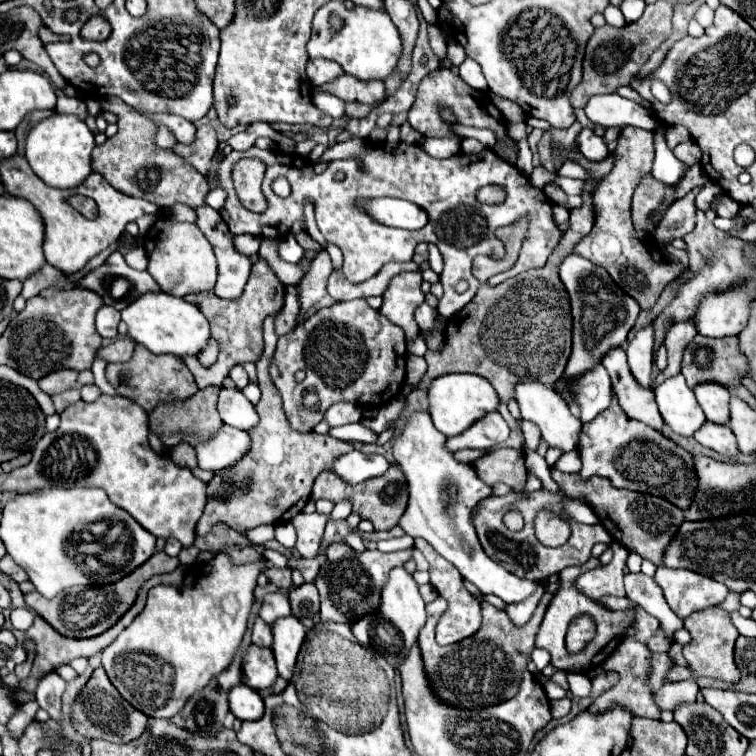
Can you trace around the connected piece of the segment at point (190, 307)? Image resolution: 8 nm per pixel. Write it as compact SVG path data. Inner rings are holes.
M165 292L139 296L139 300L121 310L121 318L129 326L129 336L137 344L143 344L153 354L171 354L175 358L185 356L197 358L199 352L211 340L211 326L209 320L203 316L203 312L199 312L195 304L189 304L183 298Z

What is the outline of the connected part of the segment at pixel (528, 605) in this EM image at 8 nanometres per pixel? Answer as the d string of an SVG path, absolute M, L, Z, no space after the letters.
M541 586L541 588L539 588L539 592L535 592L535 594L533 594L533 596L529 596L527 600L523 600L523 602L519 602L519 604L511 604L511 606L507 606L505 610L509 612L511 620L513 620L513 622L521 622L521 624L525 624L525 622L531 618L531 612L535 610L537 602L541 600L543 592L545 592L545 588Z

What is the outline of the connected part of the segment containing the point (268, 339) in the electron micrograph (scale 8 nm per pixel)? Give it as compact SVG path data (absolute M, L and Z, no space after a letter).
M271 314L263 322L265 350L257 362L257 374L259 374L257 384L261 388L261 400L255 406L261 422L249 430L253 448L243 460L239 460L239 464L225 468L223 472L215 472L213 480L207 484L209 502L203 516L197 522L195 536L209 534L211 528L221 520L229 520L229 526L235 528L237 532L253 530L259 524L283 522L285 514L291 512L291 508L293 512L297 512L297 502L311 496L311 486L313 486L315 476L323 470L331 470L339 456L353 450L349 442L335 440L329 434L291 430L289 420L283 410L283 400L269 374L269 364L271 364L275 344L277 344L277 336L273 330L275 318L277 314Z

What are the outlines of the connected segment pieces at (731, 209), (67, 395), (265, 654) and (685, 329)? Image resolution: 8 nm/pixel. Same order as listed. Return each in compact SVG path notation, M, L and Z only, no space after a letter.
M724 194L720 200L720 204L717 207L717 212L719 212L719 217L733 218L739 212L741 205L737 201L725 195L726 194Z
M73 388L73 390L67 390L67 392L63 392L63 394L55 394L55 396L53 396L53 402L55 402L57 412L63 412L67 406L75 404L79 398L81 398L81 396L79 396L79 390Z
M251 646L243 658L243 684L253 690L271 688L279 678L275 656L269 648Z
M691 320L687 322L677 322L669 328L667 338L665 338L665 346L667 346L667 354L669 354L669 364L665 370L661 370L655 380L653 380L653 388L657 384L661 384L663 380L675 376L681 372L681 358L683 358L683 350L689 344L691 338L695 338L695 326L691 324Z

